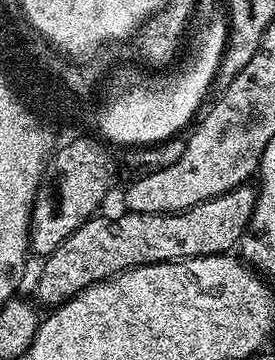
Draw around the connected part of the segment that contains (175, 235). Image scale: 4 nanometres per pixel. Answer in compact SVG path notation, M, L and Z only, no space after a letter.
M245 185L169 215L128 211L117 219L90 218L43 260L44 268L36 283L36 295L45 303L45 308L55 309L92 284L113 279L131 267L141 267L147 263L175 263L177 259L193 259L203 255L229 254L248 230L256 193L255 186Z

